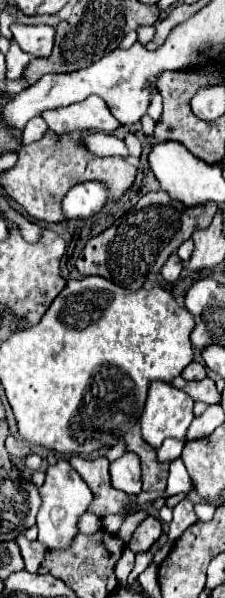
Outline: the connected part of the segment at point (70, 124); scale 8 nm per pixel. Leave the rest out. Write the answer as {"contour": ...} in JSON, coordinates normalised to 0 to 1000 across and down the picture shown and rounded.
{"contour":[[[391,161],[364,171],[284,177],[284,181],[240,181],[204,184],[187,197],[213,204],[222,217],[249,224],[284,221],[329,221],[329,217],[373,217],[373,221],[498,221],[533,207],[480,184],[471,167],[444,161]]]}

